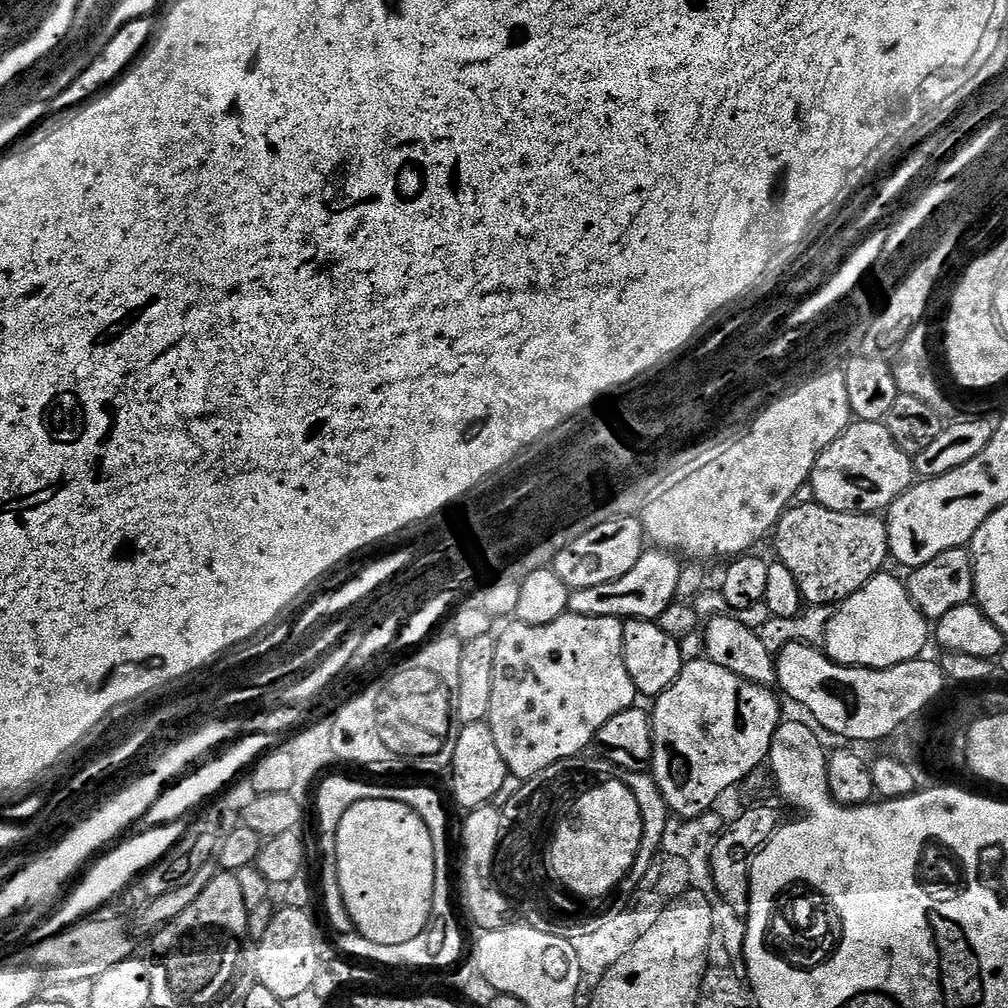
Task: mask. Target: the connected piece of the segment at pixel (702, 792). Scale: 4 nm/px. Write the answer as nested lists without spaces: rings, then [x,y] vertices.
[[[701,658],[701,660],[689,659],[674,683],[671,684],[663,694],[655,697],[654,704],[656,704],[656,709],[651,709],[650,712],[652,717],[652,762],[650,765],[650,774],[656,779],[656,784],[660,788],[660,793],[664,796],[664,800],[668,803],[669,809],[671,809],[677,817],[690,820],[709,811],[709,809],[715,805],[712,803],[714,803],[723,792],[730,791],[735,784],[736,787],[743,785],[744,779],[748,777],[755,768],[761,767],[761,765],[767,761],[768,751],[772,745],[776,728],[782,722],[782,700],[779,695],[776,697],[772,691],[773,689],[771,687],[762,684],[752,684],[748,680],[744,680],[738,674],[726,670],[726,666],[718,666],[710,659]]]

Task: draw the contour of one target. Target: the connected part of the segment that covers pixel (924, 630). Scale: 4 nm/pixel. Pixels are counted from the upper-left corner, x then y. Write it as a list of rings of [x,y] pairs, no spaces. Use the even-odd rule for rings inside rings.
[[[882,570],[833,611],[822,648],[834,663],[841,664],[843,668],[893,668],[902,662],[921,659],[928,640],[930,644],[930,621],[920,613],[918,606],[914,606],[907,583],[901,577],[899,580],[891,576],[888,570]]]

